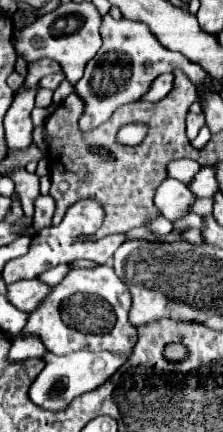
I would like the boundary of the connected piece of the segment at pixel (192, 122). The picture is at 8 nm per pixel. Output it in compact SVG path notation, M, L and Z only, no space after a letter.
M187 113L187 137L193 139L197 137L201 125L205 125L205 115L203 113Z

